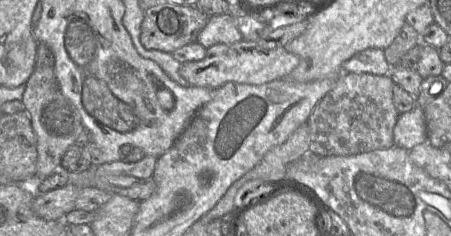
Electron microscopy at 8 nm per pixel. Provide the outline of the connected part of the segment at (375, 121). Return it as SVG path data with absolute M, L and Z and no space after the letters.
M341 73L336 86L317 103L308 118L309 151L319 156L350 156L395 146L393 130L400 113L393 103L394 84L390 75Z

